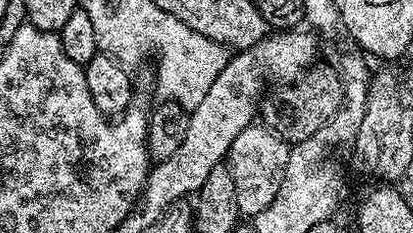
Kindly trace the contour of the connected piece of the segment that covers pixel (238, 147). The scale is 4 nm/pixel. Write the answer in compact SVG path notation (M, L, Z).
M260 124L247 126L237 140L233 140L231 151L225 162L231 167L233 185L237 188L237 208L240 215L254 216L263 214L265 208L278 199L282 177L285 176L286 164L289 161L291 147L274 129L267 130Z

